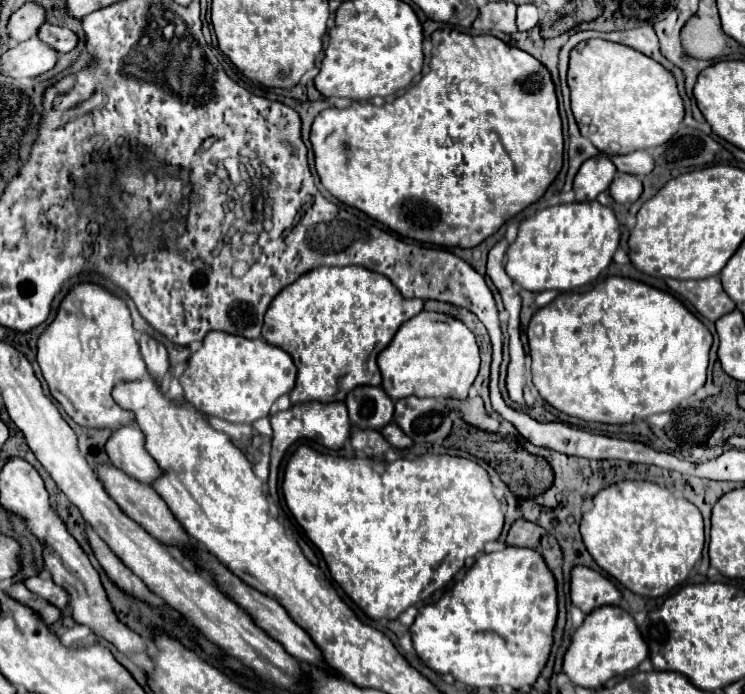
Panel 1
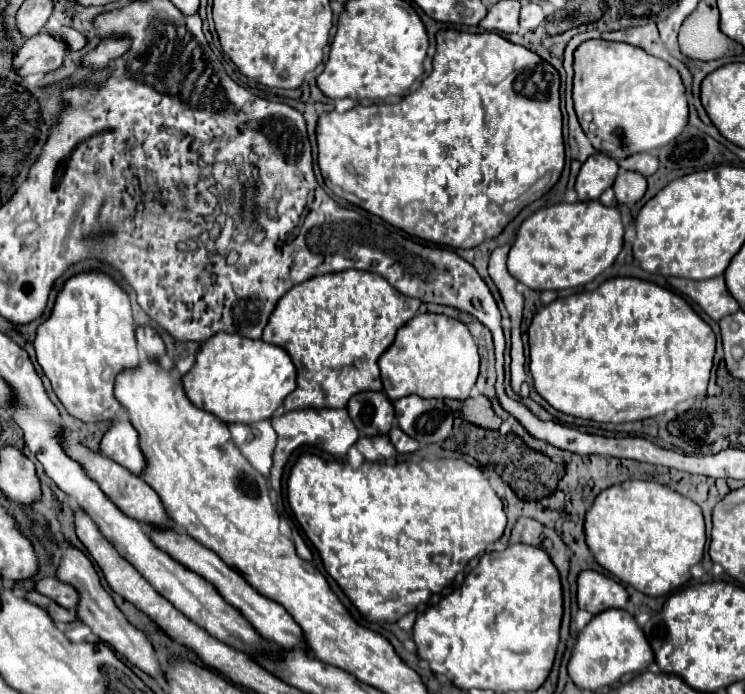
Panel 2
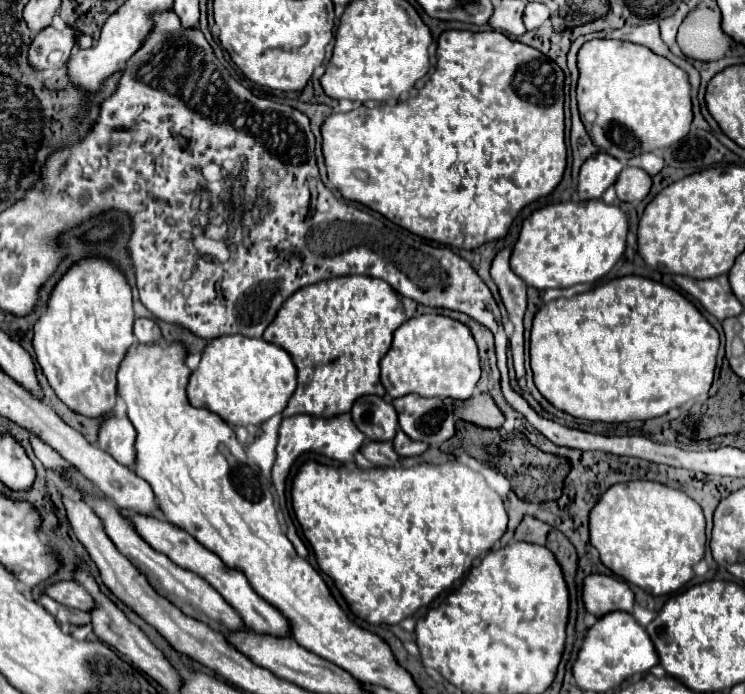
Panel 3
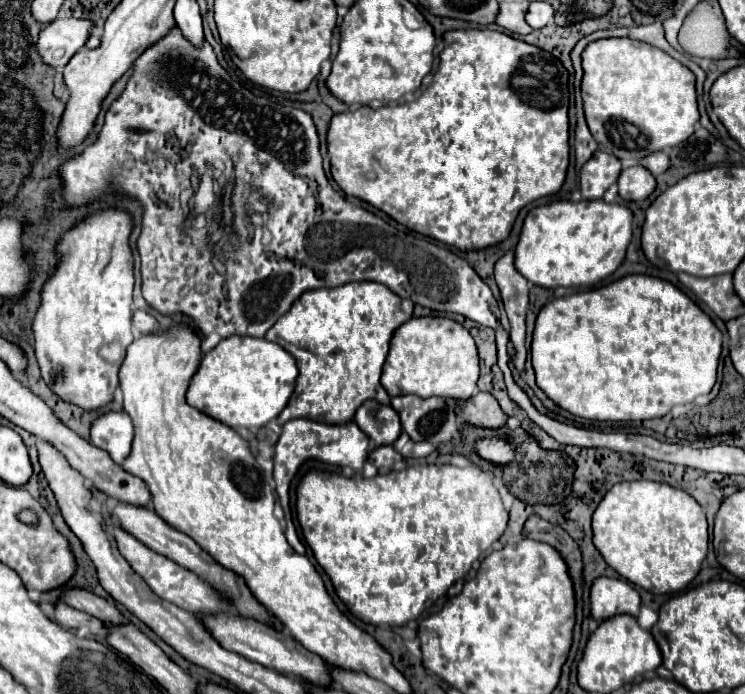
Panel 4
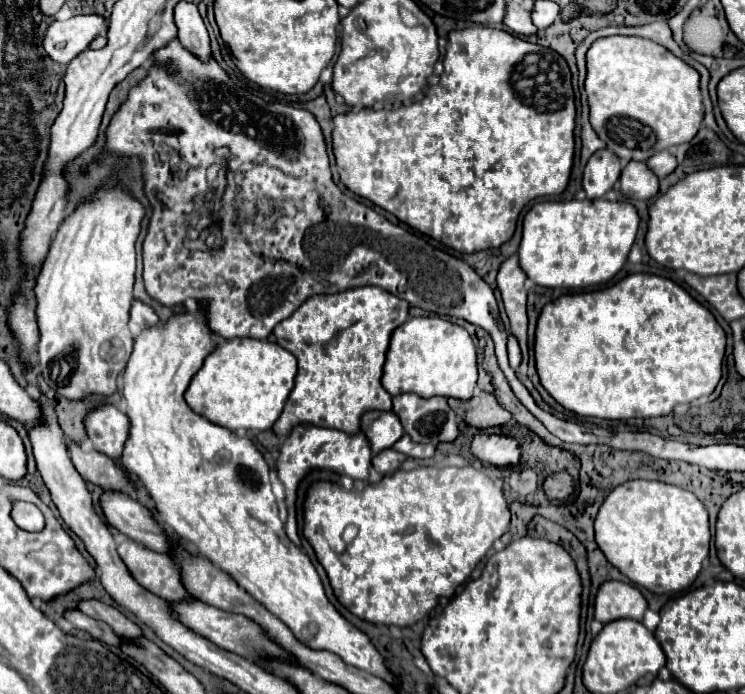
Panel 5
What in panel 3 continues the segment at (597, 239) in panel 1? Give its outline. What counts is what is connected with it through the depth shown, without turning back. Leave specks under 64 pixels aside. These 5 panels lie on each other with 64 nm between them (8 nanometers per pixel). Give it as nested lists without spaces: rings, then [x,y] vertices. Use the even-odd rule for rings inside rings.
[[[602,200],[550,204],[524,220],[510,256],[510,268],[526,282],[526,286],[538,290],[596,282],[608,274],[624,254],[626,234],[626,214],[618,206],[608,206]]]

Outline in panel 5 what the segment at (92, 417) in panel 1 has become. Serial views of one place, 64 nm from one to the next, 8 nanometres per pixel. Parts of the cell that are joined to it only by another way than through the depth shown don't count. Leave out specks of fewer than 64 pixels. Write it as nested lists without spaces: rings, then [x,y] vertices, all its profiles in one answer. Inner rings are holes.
[[[124,190],[100,192],[88,204],[76,208],[72,216],[58,228],[56,238],[50,244],[50,252],[36,282],[36,322],[40,330],[38,362],[44,382],[68,400],[84,400],[88,396],[112,396],[116,392],[116,378],[124,370],[132,352],[132,334],[128,330],[132,284],[136,268],[134,244],[140,234],[140,222],[144,208]]]

